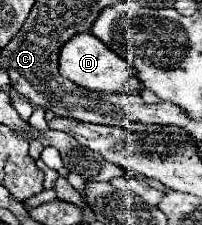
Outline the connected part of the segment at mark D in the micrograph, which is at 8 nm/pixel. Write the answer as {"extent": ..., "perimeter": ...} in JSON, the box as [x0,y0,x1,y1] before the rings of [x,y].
{"extent":[59,33,145,95],"perimeter":[[[79,33],[77,37],[71,37],[65,43],[65,47],[61,49],[61,55],[59,55],[59,71],[65,79],[69,79],[81,87],[87,87],[91,91],[103,91],[103,93],[131,91],[131,93],[139,95],[145,89],[143,81],[139,81],[133,67],[127,65],[127,61],[123,57],[113,53],[91,33]]]}

